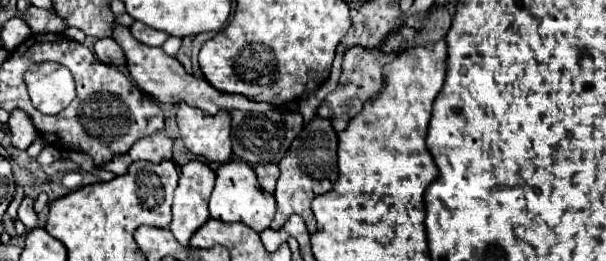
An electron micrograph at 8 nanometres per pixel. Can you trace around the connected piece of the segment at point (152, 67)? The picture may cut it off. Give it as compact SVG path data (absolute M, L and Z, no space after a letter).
M113 23L113 39L121 45L121 49L125 51L127 57L127 69L129 75L133 77L133 81L145 91L149 93L155 101L161 103L187 103L191 107L199 107L205 113L213 115L219 109L241 109L241 111L267 111L267 109L275 109L269 103L255 103L245 99L243 95L229 95L229 93L221 93L217 91L213 85L209 85L205 79L195 79L193 75L185 73L183 65L175 59L165 55L165 51L161 51L161 47L149 47L145 43L137 43L137 39L133 39L133 35L129 33L129 27Z

